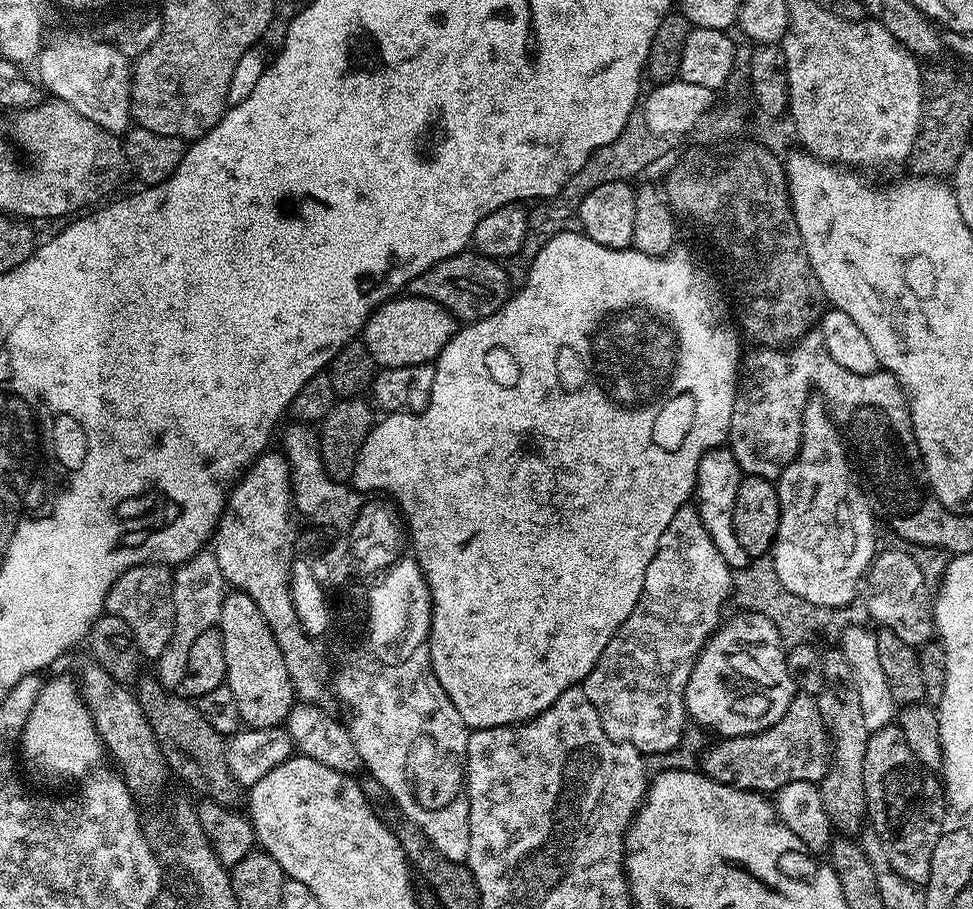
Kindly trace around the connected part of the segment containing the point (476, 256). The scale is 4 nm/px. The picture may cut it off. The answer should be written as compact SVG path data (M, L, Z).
M465 250L430 266L430 270L422 270L418 278L408 283L407 291L413 296L421 296L430 302L438 302L438 306L445 308L449 314L460 322L481 320L498 311L507 301L510 295L509 269L499 260L491 256L483 256L475 250Z

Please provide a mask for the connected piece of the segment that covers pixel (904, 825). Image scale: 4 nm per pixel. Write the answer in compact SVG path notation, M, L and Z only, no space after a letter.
M899 726L879 728L869 735L864 759L867 819L884 843L892 869L910 883L921 886L928 881L934 846L938 846L938 838L946 831L946 804L940 797L942 788L937 777L935 780L932 776L935 775L914 758L914 750L906 746Z

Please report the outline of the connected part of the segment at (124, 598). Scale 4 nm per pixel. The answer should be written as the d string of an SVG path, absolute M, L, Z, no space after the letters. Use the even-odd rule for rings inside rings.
M139 564L126 570L126 574L114 582L108 595L107 615L122 618L122 622L130 626L141 657L148 662L159 658L162 650L166 650L166 642L170 642L170 634L174 634L172 573L173 569L167 564Z

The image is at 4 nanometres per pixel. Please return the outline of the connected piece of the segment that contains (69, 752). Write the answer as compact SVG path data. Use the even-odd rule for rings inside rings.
M68 676L45 679L40 686L38 702L26 718L24 732L20 736L19 755L32 768L49 772L52 776L80 776L84 778L97 767L100 755L106 749L101 741L92 711L84 704L77 681Z

